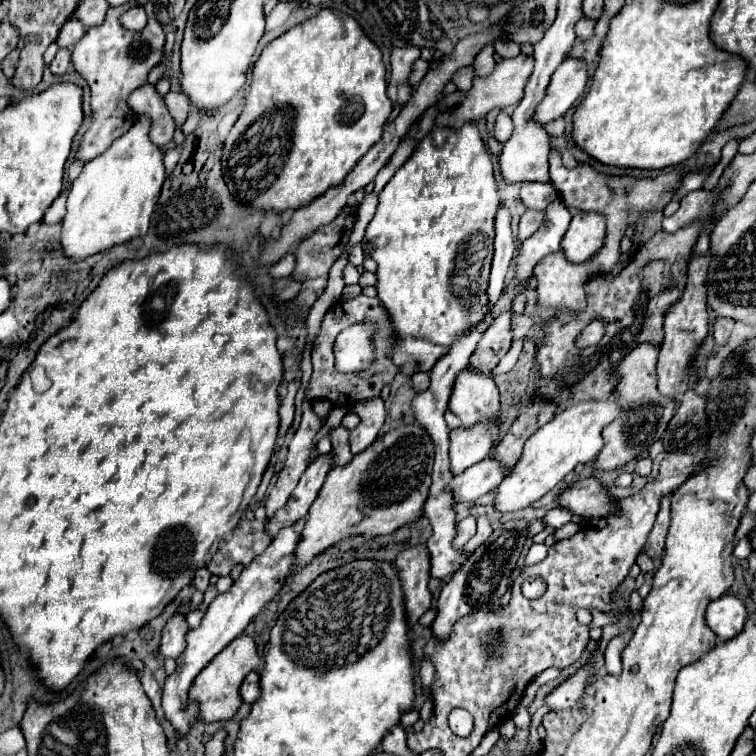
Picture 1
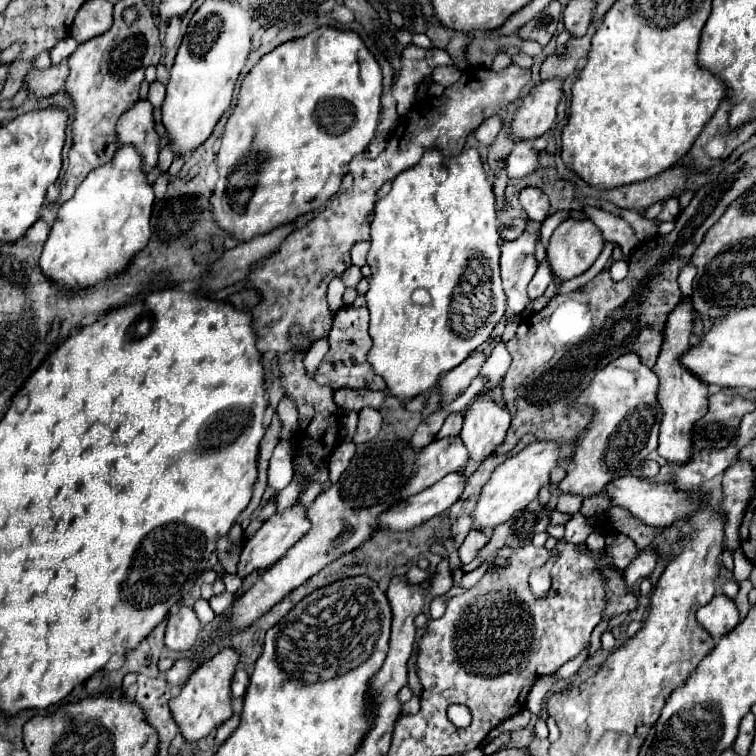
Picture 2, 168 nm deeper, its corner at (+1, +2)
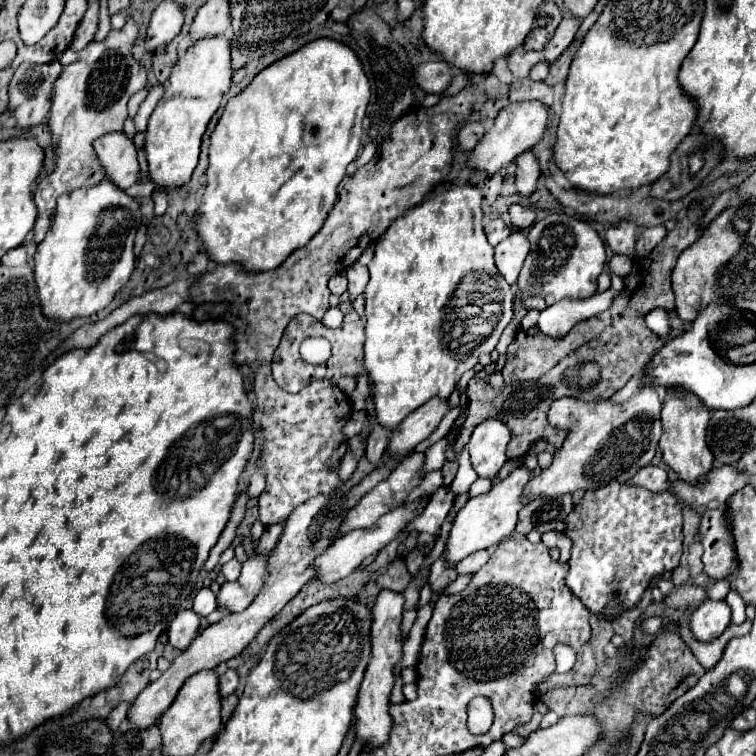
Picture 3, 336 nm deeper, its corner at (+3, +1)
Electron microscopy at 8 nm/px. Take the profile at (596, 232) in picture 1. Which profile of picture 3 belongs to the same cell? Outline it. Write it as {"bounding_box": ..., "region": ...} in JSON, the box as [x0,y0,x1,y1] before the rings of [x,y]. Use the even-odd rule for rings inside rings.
{"bounding_box":[517,213,605,311],"region":[[[549,213],[527,235],[531,251],[517,279],[525,311],[543,311],[561,299],[587,299],[597,291],[597,277],[605,265],[605,245],[597,231],[565,213]]]}

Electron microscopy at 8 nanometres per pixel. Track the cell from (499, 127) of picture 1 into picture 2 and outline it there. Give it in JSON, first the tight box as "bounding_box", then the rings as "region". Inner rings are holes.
{"bounding_box":[475,116,503,146],"region":[[[491,116],[491,118],[487,118],[487,120],[479,126],[479,130],[475,130],[475,136],[477,136],[479,142],[483,142],[483,144],[489,146],[489,144],[495,142],[501,126],[503,126],[503,120],[501,120],[499,116]]]}

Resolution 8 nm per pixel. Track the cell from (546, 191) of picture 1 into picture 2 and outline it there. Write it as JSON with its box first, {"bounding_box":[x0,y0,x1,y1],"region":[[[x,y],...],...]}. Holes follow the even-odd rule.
{"bounding_box":[519,186,549,222],"region":[[[529,186],[529,188],[523,188],[521,194],[519,194],[519,202],[523,206],[523,210],[527,212],[527,216],[535,222],[543,222],[547,218],[547,212],[549,212],[549,198],[547,194],[537,188],[537,186]]]}

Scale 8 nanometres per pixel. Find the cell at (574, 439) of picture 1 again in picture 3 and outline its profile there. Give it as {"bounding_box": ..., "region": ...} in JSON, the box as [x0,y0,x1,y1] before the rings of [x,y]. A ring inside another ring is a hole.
{"bounding_box":[443,467,531,565],"region":[[[519,467],[507,479],[495,483],[489,493],[473,497],[467,501],[467,505],[457,513],[453,529],[445,541],[443,555],[445,555],[445,561],[449,565],[457,565],[467,555],[489,549],[491,545],[497,545],[505,537],[513,535],[515,525],[517,525],[517,513],[527,503],[525,495],[523,495],[523,487],[527,485],[529,479],[531,479],[531,473],[525,467]]]}

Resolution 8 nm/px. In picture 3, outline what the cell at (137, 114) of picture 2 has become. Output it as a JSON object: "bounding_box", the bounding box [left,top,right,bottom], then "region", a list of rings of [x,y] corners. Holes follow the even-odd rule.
{"bounding_box":[93,133,139,189],"region":[[[109,133],[93,143],[93,149],[99,157],[103,173],[113,185],[119,189],[127,189],[135,185],[139,163],[137,163],[137,149],[125,133]]]}

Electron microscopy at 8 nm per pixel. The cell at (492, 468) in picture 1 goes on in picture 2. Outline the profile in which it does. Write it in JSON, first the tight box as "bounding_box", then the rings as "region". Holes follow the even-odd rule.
{"bounding_box":[383,472,469,530],"region":[[[451,472],[437,484],[401,500],[383,516],[383,528],[389,530],[411,530],[421,522],[447,512],[455,502],[461,500],[461,494],[467,486],[469,476],[461,472]]]}

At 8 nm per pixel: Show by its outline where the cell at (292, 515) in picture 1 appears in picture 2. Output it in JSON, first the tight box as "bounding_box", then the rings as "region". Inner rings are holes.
{"bounding_box":[237,502,311,578],"region":[[[295,502],[293,506],[285,508],[281,514],[273,514],[269,520],[263,522],[263,526],[257,530],[257,534],[245,542],[243,552],[241,552],[237,574],[241,578],[245,578],[253,570],[269,568],[271,564],[275,564],[277,560],[281,560],[285,556],[287,548],[293,546],[307,532],[307,528],[311,528],[311,524],[309,524],[309,518],[307,518],[307,508],[303,504],[297,504]]]}

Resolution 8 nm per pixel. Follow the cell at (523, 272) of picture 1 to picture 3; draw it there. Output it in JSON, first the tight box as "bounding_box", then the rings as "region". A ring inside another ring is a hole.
{"bounding_box":[495,233,529,283],"region":[[[511,233],[495,247],[495,261],[497,269],[505,281],[515,283],[521,271],[521,265],[529,253],[529,241],[525,233]]]}

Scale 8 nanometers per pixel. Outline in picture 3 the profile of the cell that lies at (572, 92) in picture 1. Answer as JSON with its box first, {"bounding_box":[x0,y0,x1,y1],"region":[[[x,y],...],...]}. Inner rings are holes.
{"bounding_box":[467,101,547,173],"region":[[[539,101],[509,103],[499,111],[493,127],[483,135],[483,139],[471,151],[467,159],[467,167],[479,169],[485,173],[497,173],[501,167],[511,163],[519,153],[529,151],[533,145],[537,145],[545,133],[545,125],[547,125],[547,109],[543,103]]]}

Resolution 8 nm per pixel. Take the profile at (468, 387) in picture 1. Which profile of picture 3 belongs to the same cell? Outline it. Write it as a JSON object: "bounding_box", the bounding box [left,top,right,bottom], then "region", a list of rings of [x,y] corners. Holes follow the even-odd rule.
{"bounding_box":[469,419,511,479],"region":[[[487,419],[477,425],[469,441],[469,457],[479,477],[493,479],[507,461],[505,449],[511,439],[511,431],[499,419]]]}

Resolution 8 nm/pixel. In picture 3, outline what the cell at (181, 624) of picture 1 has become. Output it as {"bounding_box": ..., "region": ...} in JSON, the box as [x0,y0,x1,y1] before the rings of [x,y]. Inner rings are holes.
{"bounding_box":[169,609,199,651],"region":[[[183,609],[169,625],[169,643],[179,651],[183,651],[197,637],[197,633],[199,633],[199,615],[191,609]]]}

